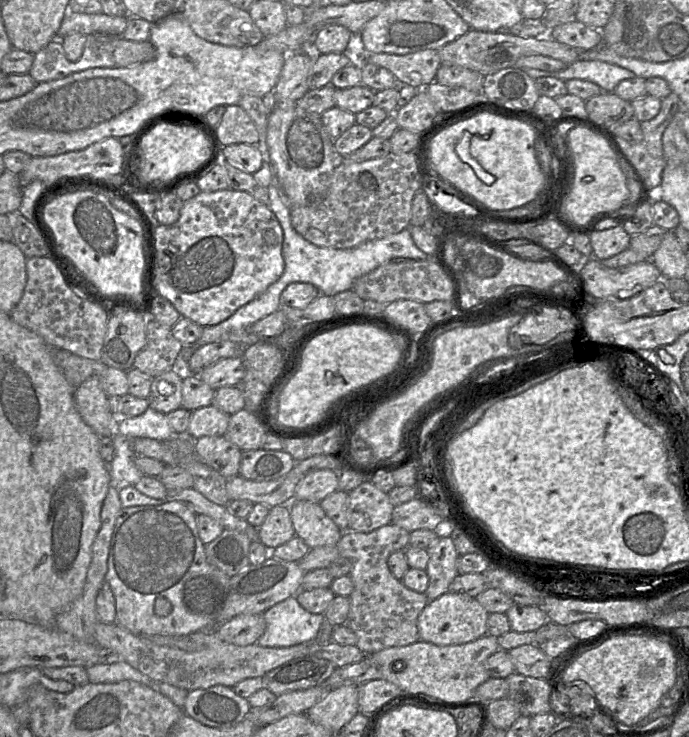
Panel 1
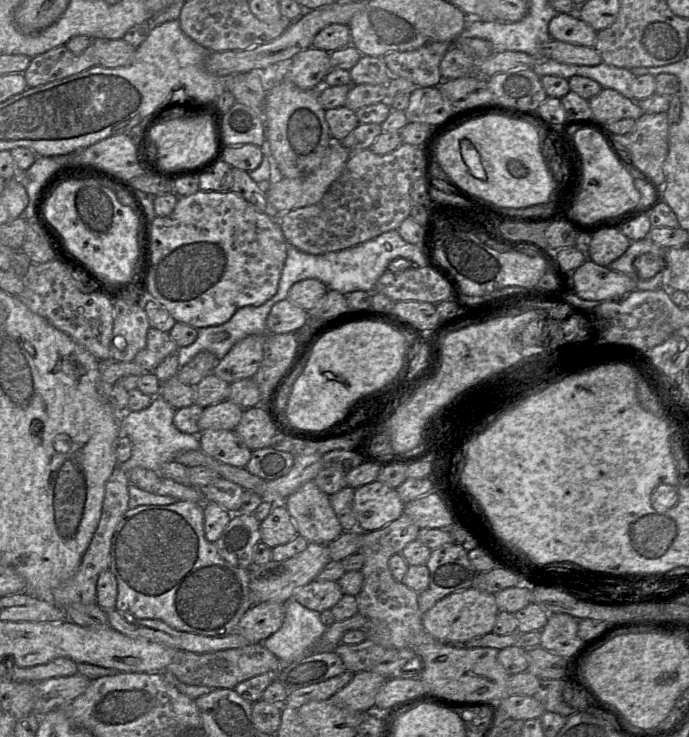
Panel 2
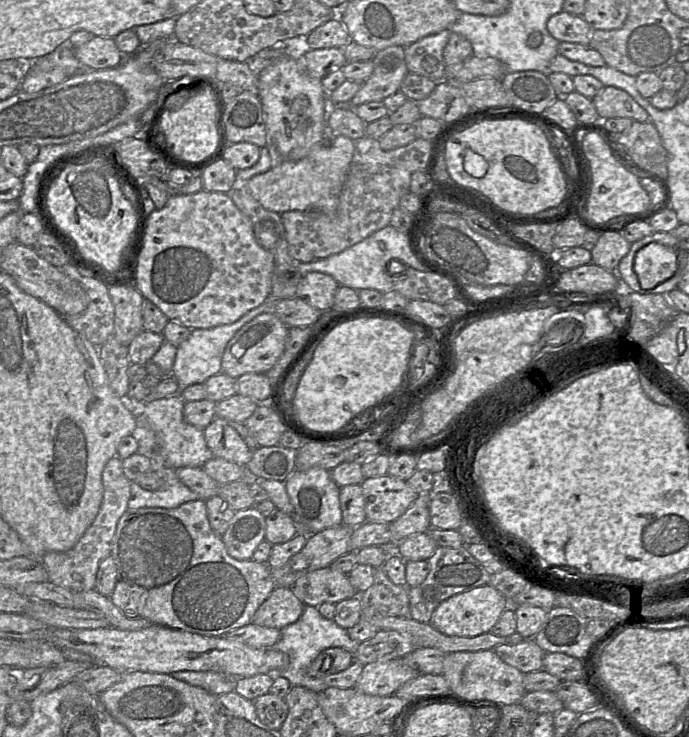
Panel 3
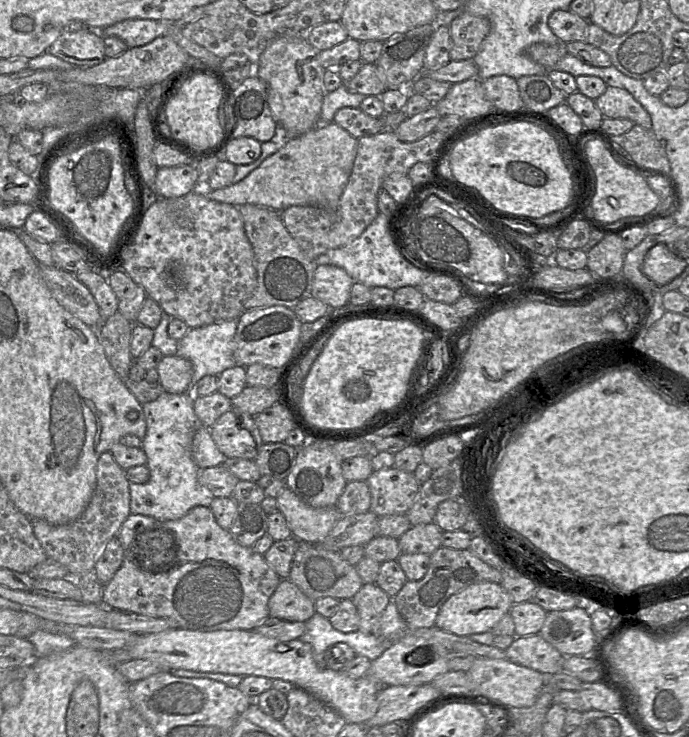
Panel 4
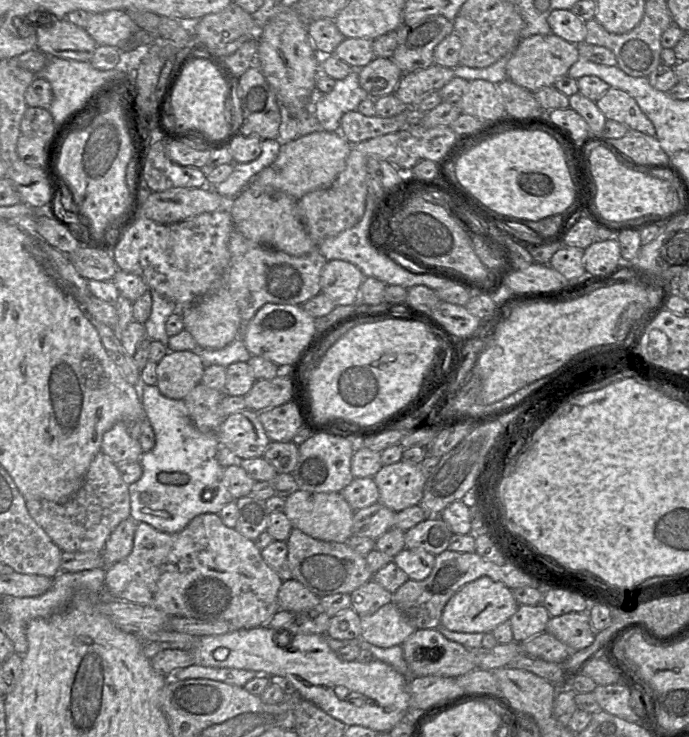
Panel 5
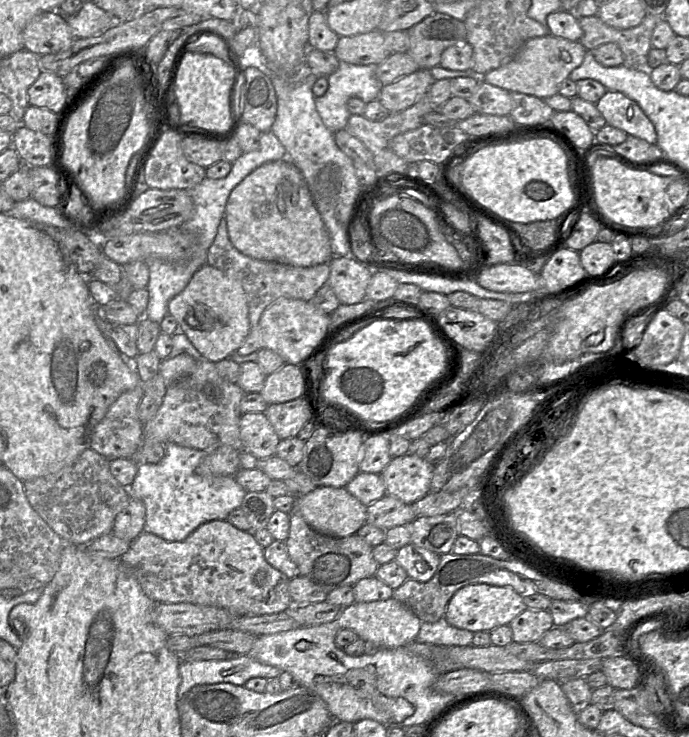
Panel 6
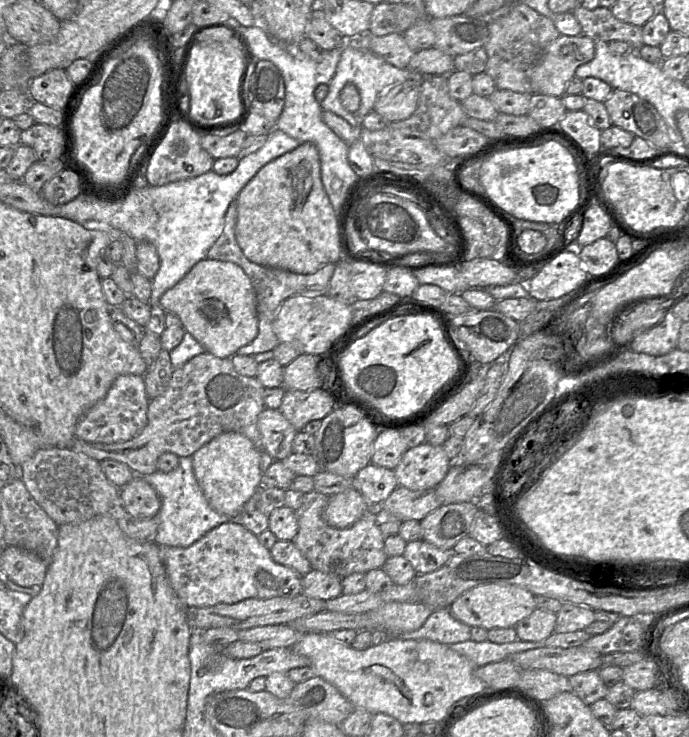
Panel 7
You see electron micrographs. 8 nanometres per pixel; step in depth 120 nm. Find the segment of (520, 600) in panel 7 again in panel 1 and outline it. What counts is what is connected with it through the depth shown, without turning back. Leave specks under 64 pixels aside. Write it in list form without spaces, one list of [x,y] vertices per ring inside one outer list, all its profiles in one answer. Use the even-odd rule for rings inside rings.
[[[447,592],[435,600],[427,603],[418,616],[419,639],[436,645],[456,645],[474,641],[487,634],[487,620],[489,613],[477,601],[464,593]]]

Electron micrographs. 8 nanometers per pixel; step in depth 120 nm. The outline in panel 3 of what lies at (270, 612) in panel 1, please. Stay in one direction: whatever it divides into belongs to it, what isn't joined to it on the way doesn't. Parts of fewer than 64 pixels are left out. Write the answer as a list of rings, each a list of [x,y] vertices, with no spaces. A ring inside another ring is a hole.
[[[305,605],[300,618],[281,630],[279,641],[273,648],[286,653],[289,656],[289,665],[282,672],[276,674],[286,678],[291,686],[303,686],[315,693],[326,689],[321,681],[324,677],[313,678],[307,675],[307,668],[318,654],[327,648],[343,648],[354,654],[361,642],[350,638],[348,631],[338,626],[333,620],[324,618],[317,607]]]

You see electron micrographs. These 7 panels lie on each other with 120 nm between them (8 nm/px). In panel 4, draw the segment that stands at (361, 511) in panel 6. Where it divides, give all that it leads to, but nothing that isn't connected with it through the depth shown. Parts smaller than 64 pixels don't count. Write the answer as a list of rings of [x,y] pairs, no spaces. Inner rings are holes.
[[[285,487],[276,497],[278,511],[283,514],[298,541],[322,544],[341,514],[336,506],[332,508],[313,508],[304,503],[291,489]]]

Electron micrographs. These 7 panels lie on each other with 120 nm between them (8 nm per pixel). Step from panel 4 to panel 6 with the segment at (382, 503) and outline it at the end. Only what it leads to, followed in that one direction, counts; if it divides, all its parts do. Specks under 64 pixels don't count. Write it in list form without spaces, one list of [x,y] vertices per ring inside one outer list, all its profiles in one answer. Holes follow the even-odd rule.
[[[413,454],[392,458],[381,473],[386,495],[406,504],[422,499],[431,490],[434,467],[425,458]]]

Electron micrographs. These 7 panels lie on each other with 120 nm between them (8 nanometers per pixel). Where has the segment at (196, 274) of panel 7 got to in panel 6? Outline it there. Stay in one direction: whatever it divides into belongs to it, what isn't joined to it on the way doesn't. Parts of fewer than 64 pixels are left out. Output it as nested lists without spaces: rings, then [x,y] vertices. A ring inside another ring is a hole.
[[[207,264],[199,268],[185,289],[168,302],[172,315],[201,356],[211,362],[229,358],[245,342],[249,331],[249,307],[241,283],[231,275]]]

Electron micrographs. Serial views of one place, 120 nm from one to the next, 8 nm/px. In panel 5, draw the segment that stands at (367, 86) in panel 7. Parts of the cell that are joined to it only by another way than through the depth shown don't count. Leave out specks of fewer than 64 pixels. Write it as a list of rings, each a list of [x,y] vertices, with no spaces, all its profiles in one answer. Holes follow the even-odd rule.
[[[358,70],[344,79],[336,80],[331,92],[316,95],[312,111],[320,129],[325,132],[339,132],[342,116],[350,111],[357,111],[359,104],[370,98],[359,84]]]

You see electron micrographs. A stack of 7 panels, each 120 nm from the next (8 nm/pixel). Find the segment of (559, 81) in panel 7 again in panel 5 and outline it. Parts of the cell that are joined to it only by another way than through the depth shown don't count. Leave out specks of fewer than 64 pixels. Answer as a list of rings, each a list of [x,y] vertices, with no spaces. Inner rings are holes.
[[[554,34],[532,35],[522,39],[511,54],[506,65],[507,79],[530,92],[535,92],[542,87],[554,86],[559,78],[567,75],[569,68],[579,57],[577,45]]]

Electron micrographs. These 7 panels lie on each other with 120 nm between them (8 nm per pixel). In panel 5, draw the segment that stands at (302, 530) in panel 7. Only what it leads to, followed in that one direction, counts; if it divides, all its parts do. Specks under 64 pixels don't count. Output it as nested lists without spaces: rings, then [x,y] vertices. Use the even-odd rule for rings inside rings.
[[[292,528],[286,542],[292,579],[320,598],[333,594],[351,594],[373,579],[374,574],[367,566],[366,556],[355,552],[346,543],[318,540],[297,528]]]

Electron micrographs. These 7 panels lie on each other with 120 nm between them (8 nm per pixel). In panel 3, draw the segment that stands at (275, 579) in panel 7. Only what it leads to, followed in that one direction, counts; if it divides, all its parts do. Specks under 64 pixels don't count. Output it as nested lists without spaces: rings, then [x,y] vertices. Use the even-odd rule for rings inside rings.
[[[205,500],[176,508],[129,510],[118,521],[111,556],[117,567],[111,602],[127,617],[143,618],[202,636],[220,636],[249,623],[274,590],[271,567],[231,557],[209,524]]]

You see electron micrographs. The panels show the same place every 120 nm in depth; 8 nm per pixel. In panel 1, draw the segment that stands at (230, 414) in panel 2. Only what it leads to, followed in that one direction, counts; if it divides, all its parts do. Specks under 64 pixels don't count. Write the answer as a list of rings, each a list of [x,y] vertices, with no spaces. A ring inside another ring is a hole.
[[[214,405],[198,408],[191,412],[186,432],[192,439],[202,436],[223,436],[228,428],[230,415]]]

